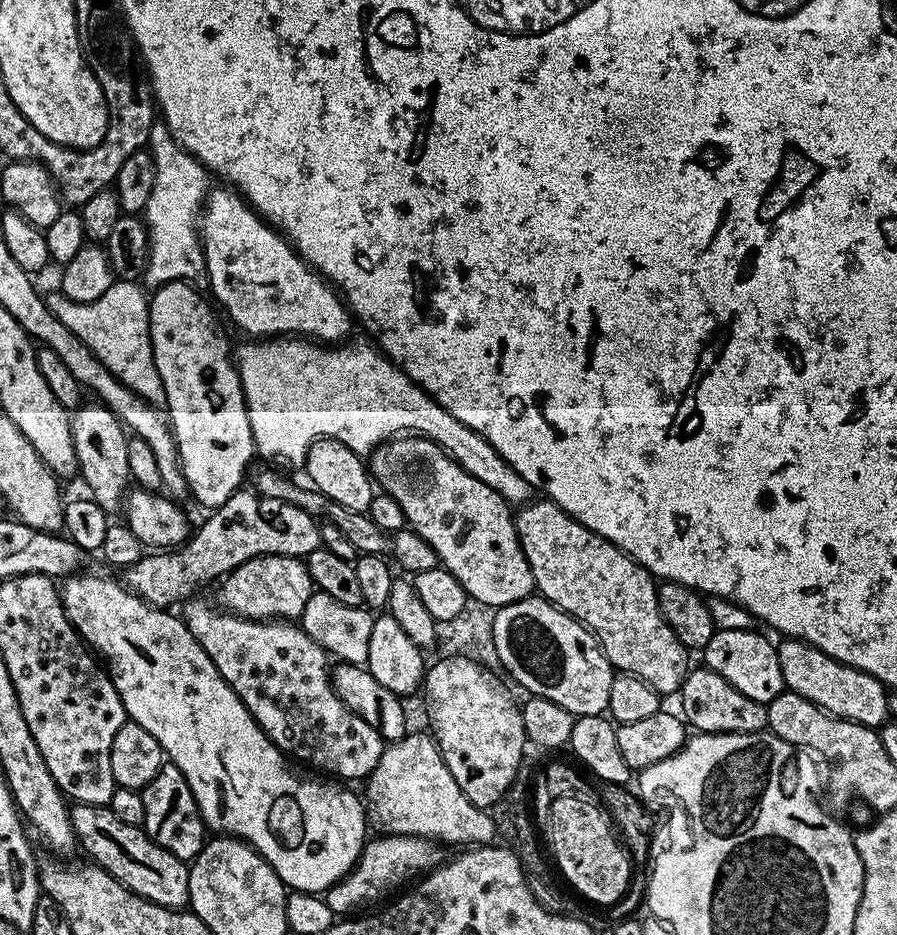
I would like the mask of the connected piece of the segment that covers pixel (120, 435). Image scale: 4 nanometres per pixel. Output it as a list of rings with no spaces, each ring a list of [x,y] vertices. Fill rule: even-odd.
[[[99,402],[91,403],[85,403],[83,406],[75,409],[70,416],[78,476],[79,479],[84,479],[84,484],[88,487],[87,495],[90,499],[98,502],[98,506],[102,506],[104,512],[115,514],[115,512],[119,513],[123,509],[125,499],[130,491],[130,481],[132,480],[130,458],[128,457],[128,441],[130,436],[124,425],[120,423],[120,418],[111,410],[105,408]]]

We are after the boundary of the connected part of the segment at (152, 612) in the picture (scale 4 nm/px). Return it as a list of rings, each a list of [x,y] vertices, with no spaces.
[[[73,574],[63,581],[60,588],[60,603],[63,604],[66,614],[79,632],[80,639],[88,645],[89,649],[99,653],[102,660],[102,655],[104,655],[103,663],[112,677],[112,684],[122,698],[127,719],[133,724],[142,726],[142,730],[150,730],[150,734],[154,734],[154,738],[158,738],[158,742],[163,746],[165,757],[174,766],[178,766],[178,770],[182,770],[182,774],[194,794],[194,802],[198,802],[198,810],[204,819],[205,829],[216,834],[235,836],[238,840],[245,840],[274,869],[280,881],[289,889],[323,894],[329,888],[333,888],[360,861],[360,851],[363,850],[366,843],[364,831],[369,831],[370,828],[369,821],[366,819],[365,801],[361,797],[359,800],[348,789],[351,787],[345,786],[335,779],[321,778],[319,775],[316,775],[317,777],[307,776],[304,772],[296,773],[291,768],[293,765],[290,763],[289,757],[285,756],[278,746],[274,746],[274,742],[270,742],[270,738],[258,726],[258,722],[252,717],[250,710],[246,710],[242,698],[238,698],[238,694],[234,694],[234,690],[222,678],[222,674],[218,674],[214,662],[210,662],[206,650],[202,650],[202,646],[194,638],[194,634],[190,634],[190,630],[184,625],[183,619],[179,615],[171,616],[173,614],[171,611],[152,607],[142,597],[128,591],[119,579],[111,580],[108,576],[80,575]]]

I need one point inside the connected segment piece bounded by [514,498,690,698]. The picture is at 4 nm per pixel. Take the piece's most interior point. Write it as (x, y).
(613, 596)

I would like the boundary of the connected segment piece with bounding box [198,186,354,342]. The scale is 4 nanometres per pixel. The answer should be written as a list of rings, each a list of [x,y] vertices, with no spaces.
[[[228,186],[219,187],[220,188],[213,187],[211,191],[209,191],[204,201],[202,219],[198,224],[199,234],[202,237],[204,248],[206,281],[208,280],[209,286],[212,287],[213,294],[216,295],[217,301],[215,300],[215,303],[217,305],[220,303],[221,306],[228,311],[229,318],[232,319],[246,335],[248,335],[245,336],[248,338],[288,338],[293,336],[296,338],[311,338],[316,342],[343,341],[340,339],[347,334],[348,327],[350,327],[351,324],[354,324],[354,320],[339,291],[333,288],[332,285],[329,284],[311,264],[305,262],[304,259],[300,257],[299,252],[297,252],[296,249],[293,248],[292,245],[289,244],[288,241],[285,240],[284,237],[281,236],[280,233],[277,232],[276,229],[273,228],[272,225],[269,224],[268,221],[265,220],[264,217],[261,216],[243,196],[240,195],[239,192]]]

